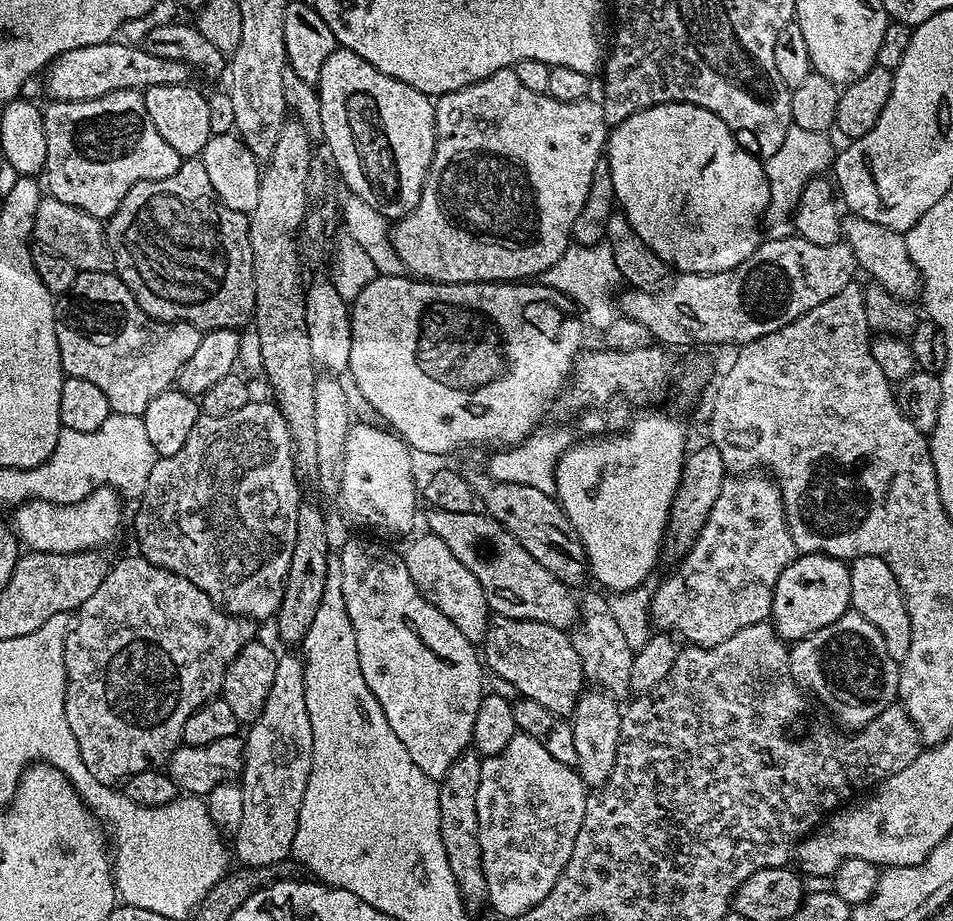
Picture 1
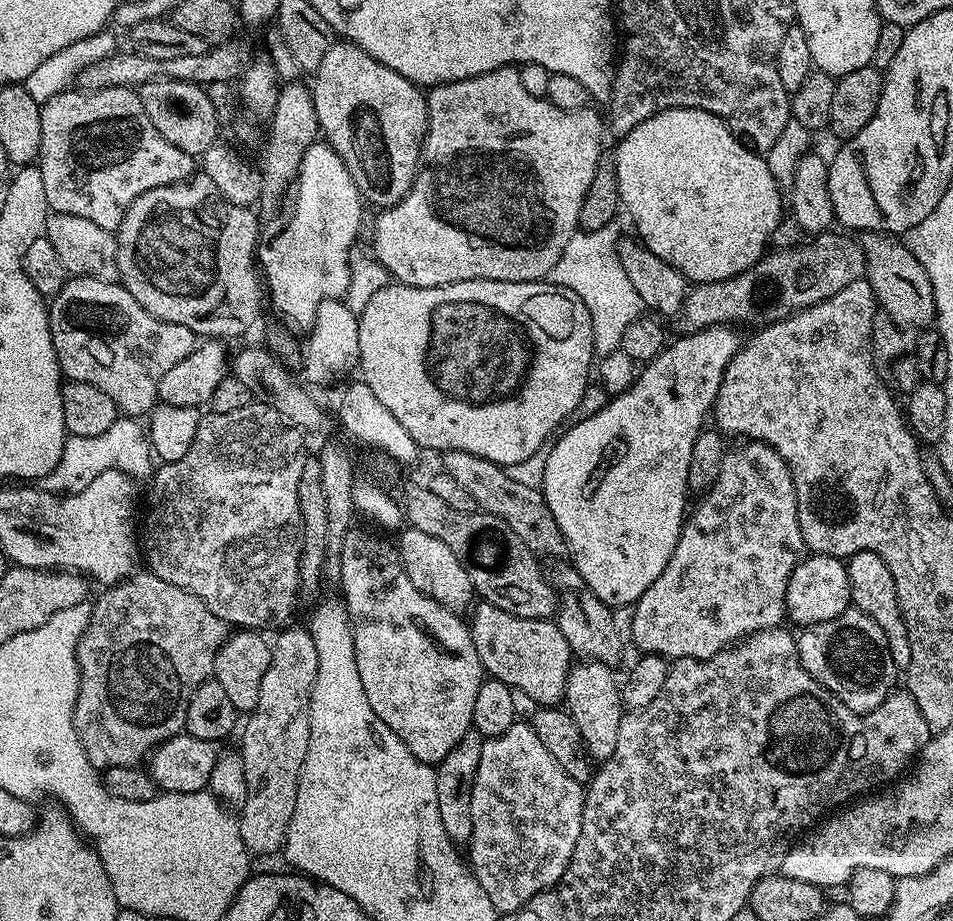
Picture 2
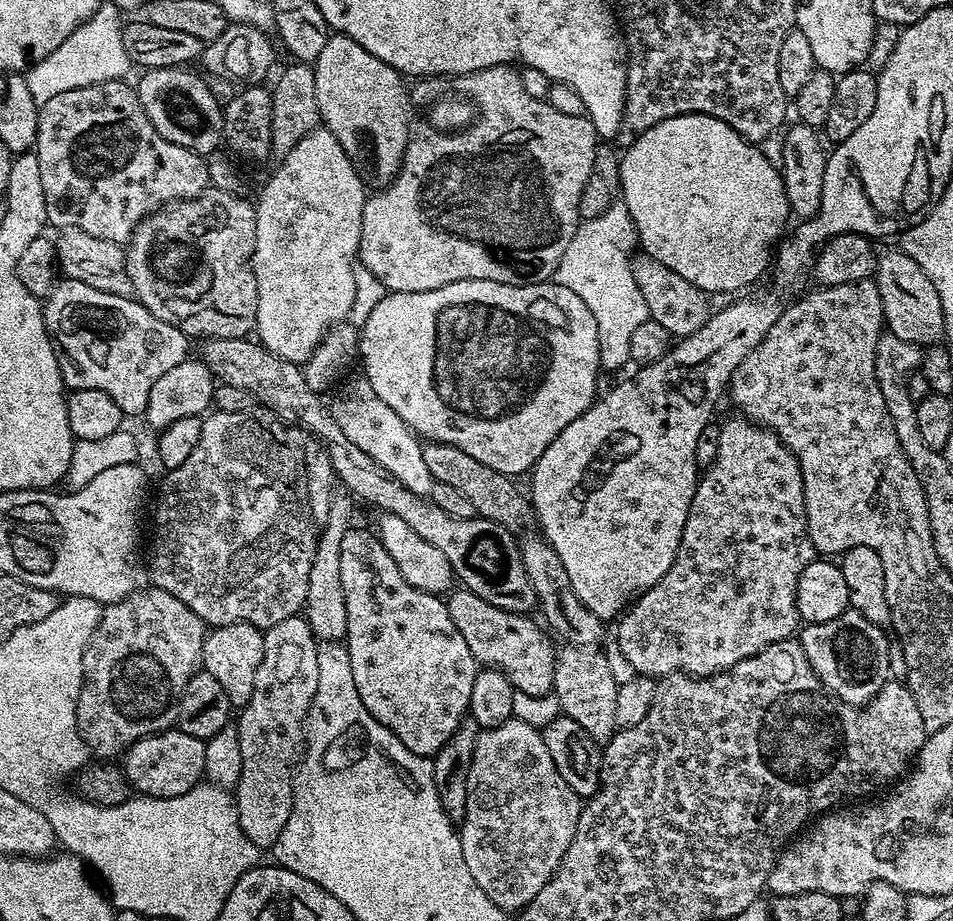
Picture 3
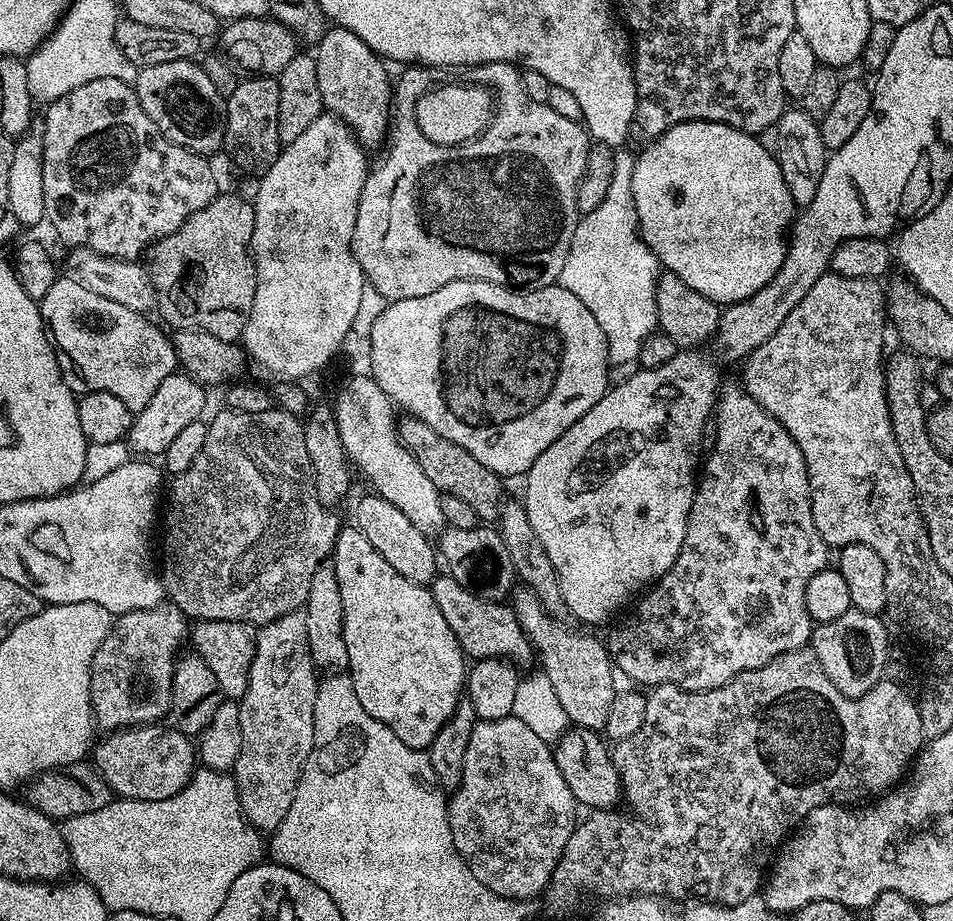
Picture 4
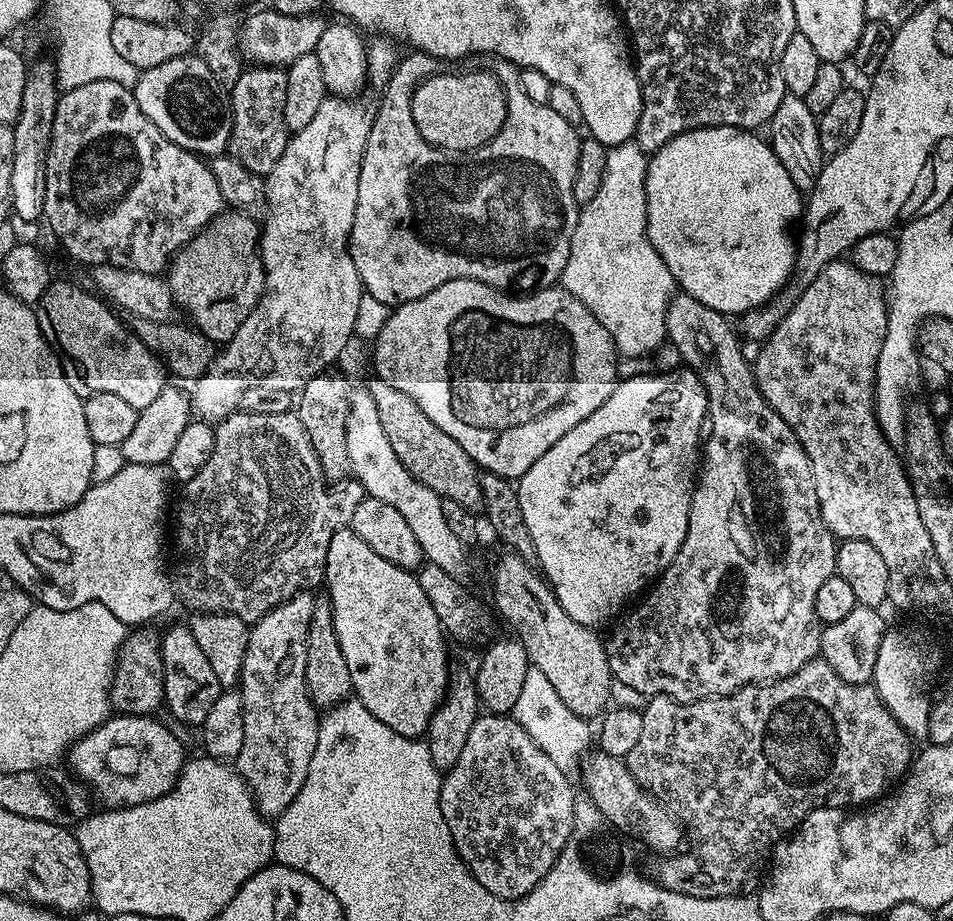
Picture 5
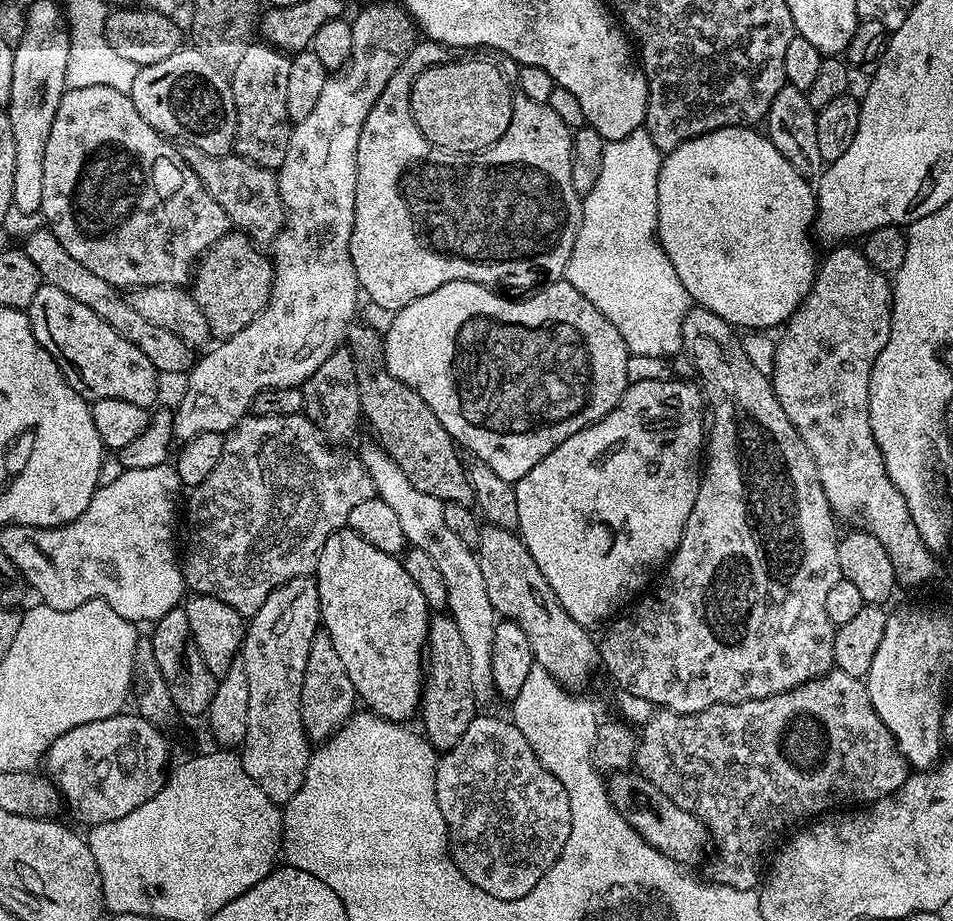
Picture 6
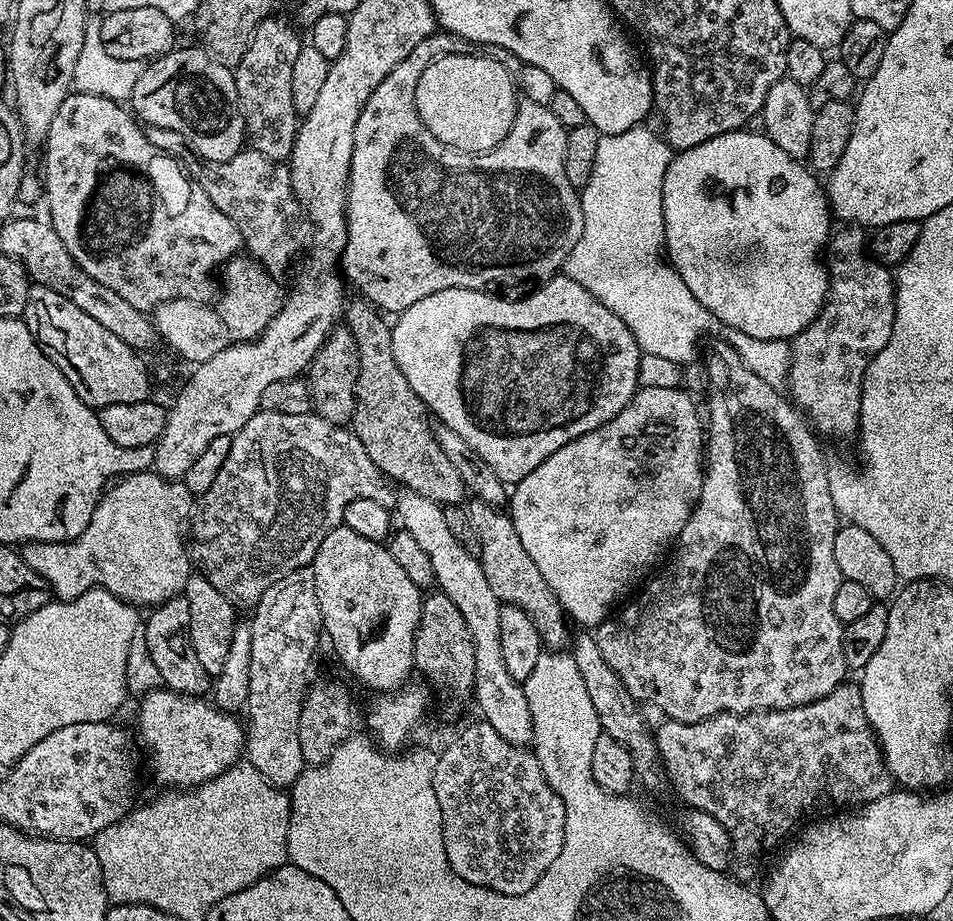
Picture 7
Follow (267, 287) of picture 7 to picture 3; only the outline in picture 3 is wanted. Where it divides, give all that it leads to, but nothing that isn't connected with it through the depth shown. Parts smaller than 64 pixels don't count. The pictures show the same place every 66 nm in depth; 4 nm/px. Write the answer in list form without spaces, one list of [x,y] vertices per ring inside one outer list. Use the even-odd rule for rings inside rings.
[[[209,187],[208,191],[200,196],[195,196],[189,200],[174,200],[171,204],[165,204],[163,208],[156,209],[155,212],[144,217],[141,224],[136,227],[132,237],[128,239],[124,248],[126,258],[126,272],[130,274],[132,291],[135,299],[154,314],[162,322],[170,322],[175,328],[181,328],[187,332],[189,337],[211,338],[221,340],[222,338],[247,337],[255,329],[256,315],[258,314],[258,282],[254,278],[252,269],[252,255],[254,254],[254,238],[256,237],[256,205],[251,199],[243,200],[244,196],[234,192],[224,192],[216,187]]]

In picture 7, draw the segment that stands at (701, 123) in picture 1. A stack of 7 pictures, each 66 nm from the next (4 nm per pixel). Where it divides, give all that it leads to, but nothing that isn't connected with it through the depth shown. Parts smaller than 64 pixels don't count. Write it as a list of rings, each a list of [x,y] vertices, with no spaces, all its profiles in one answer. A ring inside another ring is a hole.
[[[763,131],[727,132],[718,134],[698,146],[688,148],[685,152],[676,152],[672,161],[668,164],[666,178],[662,182],[662,214],[664,215],[664,242],[666,259],[673,270],[686,282],[690,294],[698,298],[706,310],[710,310],[713,321],[717,325],[724,324],[725,329],[733,328],[742,334],[750,334],[750,338],[762,338],[763,340],[787,340],[791,341],[797,336],[822,310],[825,300],[828,299],[828,270],[822,253],[830,239],[830,229],[834,224],[832,209],[828,206],[828,193],[825,185],[820,184],[817,173],[807,163],[794,159],[782,146],[778,146]]]

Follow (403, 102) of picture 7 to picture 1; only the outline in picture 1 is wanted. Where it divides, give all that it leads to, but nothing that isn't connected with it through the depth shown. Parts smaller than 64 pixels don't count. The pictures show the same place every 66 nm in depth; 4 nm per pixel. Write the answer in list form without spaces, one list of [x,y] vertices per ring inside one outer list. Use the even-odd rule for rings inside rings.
[[[510,67],[503,68],[494,74],[490,74],[490,78],[482,78],[482,82],[474,82],[462,90],[454,90],[450,94],[442,94],[441,96],[435,97],[434,103],[436,106],[436,145],[434,146],[434,158],[430,162],[430,170],[424,179],[422,194],[418,198],[418,206],[414,206],[414,210],[410,210],[410,214],[406,214],[401,220],[395,221],[394,227],[391,229],[392,245],[398,254],[398,258],[402,258],[405,269],[407,269],[413,277],[421,280],[431,280],[434,284],[494,284],[497,282],[528,282],[533,278],[543,277],[544,272],[550,270],[550,266],[554,266],[554,262],[558,262],[558,258],[562,258],[564,251],[566,251],[573,243],[572,231],[574,230],[574,218],[578,218],[578,214],[582,210],[582,205],[586,202],[586,194],[590,194],[590,178],[594,178],[594,170],[606,152],[610,125],[604,120],[604,111],[600,105],[600,100],[589,98],[587,100],[579,100],[578,102],[562,102],[558,98],[549,96],[547,92],[535,92],[534,90],[530,90],[520,81],[520,79],[518,79],[515,67]]]

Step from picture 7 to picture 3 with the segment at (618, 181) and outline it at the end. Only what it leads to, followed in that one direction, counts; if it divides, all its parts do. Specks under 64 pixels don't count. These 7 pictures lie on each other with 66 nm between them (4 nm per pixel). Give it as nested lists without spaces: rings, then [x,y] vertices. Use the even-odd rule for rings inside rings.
[[[622,202],[614,203],[610,206],[610,210],[606,210],[606,214],[598,214],[598,218],[581,220],[580,225],[574,230],[574,238],[570,238],[566,251],[562,253],[562,262],[558,262],[558,270],[554,277],[555,283],[566,286],[566,290],[578,294],[578,298],[582,298],[586,306],[590,306],[590,314],[594,314],[594,322],[598,322],[600,367],[608,374],[616,374],[624,363],[632,360],[630,338],[634,338],[642,322],[650,319],[646,298],[642,298],[642,290],[638,288],[632,269],[637,248],[636,227],[630,218],[630,210]]]

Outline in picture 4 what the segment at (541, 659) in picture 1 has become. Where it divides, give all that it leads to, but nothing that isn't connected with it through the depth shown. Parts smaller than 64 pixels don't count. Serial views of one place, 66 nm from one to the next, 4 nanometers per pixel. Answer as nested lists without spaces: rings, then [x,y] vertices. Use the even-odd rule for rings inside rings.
[[[437,575],[430,585],[434,602],[438,602],[438,610],[442,610],[442,618],[454,630],[454,638],[458,638],[460,649],[465,657],[473,661],[485,660],[499,656],[502,660],[510,660],[517,666],[533,663],[534,649],[528,641],[528,635],[520,628],[520,623],[507,603],[487,600],[463,588],[453,576]]]

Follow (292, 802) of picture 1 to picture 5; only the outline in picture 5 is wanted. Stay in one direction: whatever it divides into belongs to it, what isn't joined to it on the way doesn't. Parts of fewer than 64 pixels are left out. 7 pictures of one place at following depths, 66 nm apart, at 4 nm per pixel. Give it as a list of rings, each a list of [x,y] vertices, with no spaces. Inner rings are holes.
[[[308,590],[299,592],[290,597],[286,602],[274,606],[274,610],[267,612],[261,620],[255,621],[255,623],[251,625],[248,634],[246,658],[242,662],[238,688],[242,698],[242,706],[244,707],[245,733],[243,735],[241,752],[234,758],[234,767],[248,784],[248,788],[252,792],[252,797],[256,799],[256,808],[265,818],[281,816],[286,810],[286,806],[290,806],[290,802],[294,802],[294,798],[298,798],[298,790],[302,790],[302,782],[306,782],[306,770],[310,770],[310,758],[314,758],[314,750],[316,749],[316,743],[318,742],[318,730],[320,729],[318,709],[308,696],[308,687],[306,686],[306,634],[308,633],[308,627],[310,626],[310,614],[313,610],[313,593]]]

